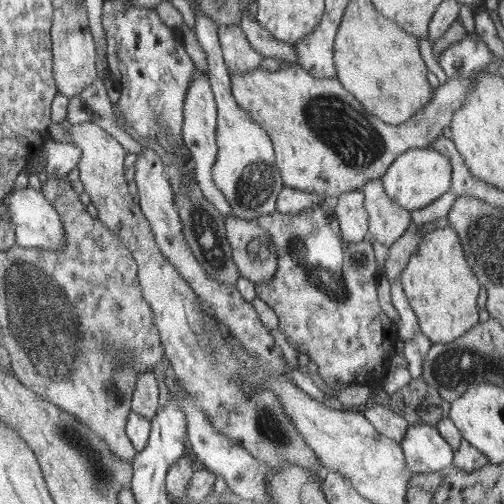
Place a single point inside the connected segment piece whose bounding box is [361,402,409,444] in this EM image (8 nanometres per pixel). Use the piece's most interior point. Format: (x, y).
(387, 422)

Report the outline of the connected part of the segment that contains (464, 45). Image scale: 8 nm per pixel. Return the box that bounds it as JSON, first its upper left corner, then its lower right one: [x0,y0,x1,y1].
[436,34,494,78]

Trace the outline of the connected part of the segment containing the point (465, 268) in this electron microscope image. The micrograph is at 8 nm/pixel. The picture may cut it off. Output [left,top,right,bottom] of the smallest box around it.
[399,226,481,344]

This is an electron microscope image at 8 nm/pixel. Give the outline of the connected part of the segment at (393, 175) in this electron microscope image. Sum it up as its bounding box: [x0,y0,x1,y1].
[382,147,450,211]

